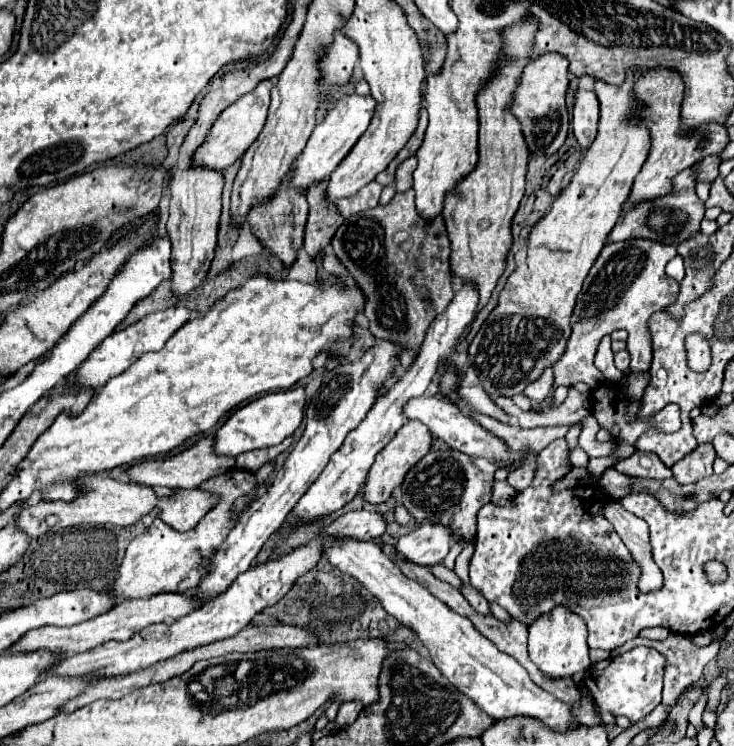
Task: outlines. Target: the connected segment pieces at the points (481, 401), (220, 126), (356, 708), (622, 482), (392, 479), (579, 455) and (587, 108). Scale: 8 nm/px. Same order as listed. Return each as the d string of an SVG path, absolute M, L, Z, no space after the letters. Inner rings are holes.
M478 385L478 387L460 387L460 395L464 397L464 401L468 401L468 405L478 411L478 413L484 413L484 415L490 415L502 423L508 423L510 417L486 395L486 391Z
M262 81L252 93L244 95L242 99L238 99L238 103L232 103L226 111L222 111L218 121L212 125L206 143L194 155L194 161L206 167L214 167L218 171L224 171L234 161L238 161L246 153L246 149L258 139L266 123L266 113L270 105L270 89L272 89L272 81Z
M358 701L342 703L342 707L340 707L338 715L336 715L336 723L338 723L340 727L346 727L346 725L354 723L354 719L358 717L360 711L362 711L362 703L358 703Z
M612 467L604 471L604 475L602 475L598 485L600 485L602 491L606 491L606 495L612 495L612 497L626 497L626 495L630 495L630 479L626 475L620 475Z
M406 421L400 427L400 431L394 435L394 439L384 447L384 451L378 453L378 457L376 457L368 477L366 477L366 483L364 483L364 501L366 503L384 503L384 501L388 501L392 491L402 485L406 473L430 451L430 441L432 441L432 435L430 435L430 431L424 423Z
M577 446L569 455L572 467L586 468L589 457L583 449Z
M578 87L572 111L572 131L582 147L590 147L590 143L596 139L596 123L598 123L596 93Z

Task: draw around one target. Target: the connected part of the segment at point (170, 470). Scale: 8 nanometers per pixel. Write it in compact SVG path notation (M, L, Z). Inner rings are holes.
M214 435L204 437L196 445L180 451L178 455L170 455L166 459L148 459L142 463L136 463L126 471L130 481L150 485L150 487L168 487L168 489L196 489L204 479L210 479L214 475L222 475L222 471L230 471L234 467L236 459L226 459L224 455L214 455Z

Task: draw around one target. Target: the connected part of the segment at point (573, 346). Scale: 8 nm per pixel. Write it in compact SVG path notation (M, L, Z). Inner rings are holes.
M630 239L622 243L610 243L602 249L592 265L592 271L584 279L584 287L578 295L574 315L572 315L572 335L568 339L564 355L554 369L554 387L544 401L536 405L536 413L552 407L552 397L556 387L585 383L593 389L600 386L605 378L594 364L594 357L600 339L616 329L626 329L630 343L630 369L628 373L646 373L652 363L652 342L648 333L648 319L652 313L666 309L678 297L678 283L664 273L666 263L676 257L676 247L662 245L648 239Z

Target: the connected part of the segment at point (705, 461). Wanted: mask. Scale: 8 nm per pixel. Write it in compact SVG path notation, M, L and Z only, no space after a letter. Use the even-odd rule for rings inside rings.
M712 443L698 445L694 451L690 451L686 457L682 457L680 461L676 461L672 465L672 477L682 485L696 483L696 481L712 475L714 459L716 459L716 451L714 451Z

